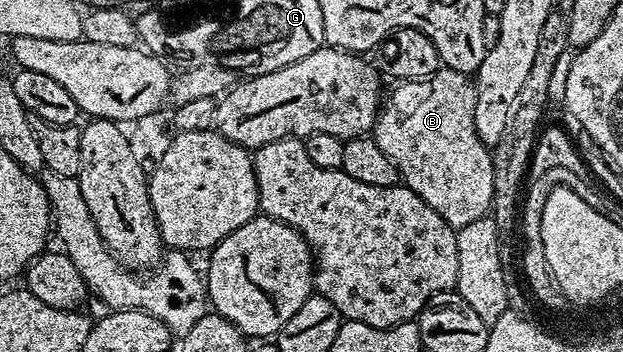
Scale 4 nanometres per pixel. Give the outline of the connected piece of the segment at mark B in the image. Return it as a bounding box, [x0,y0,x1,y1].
[374,68,494,231]

